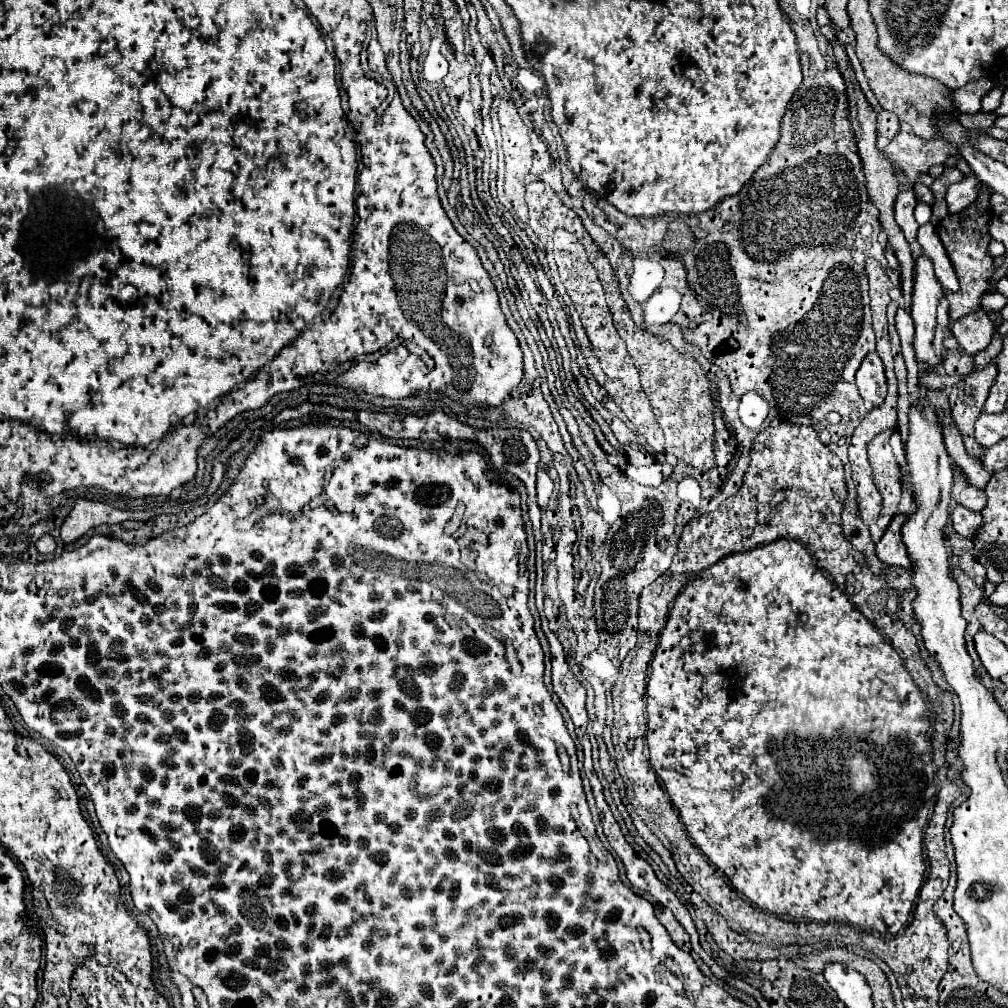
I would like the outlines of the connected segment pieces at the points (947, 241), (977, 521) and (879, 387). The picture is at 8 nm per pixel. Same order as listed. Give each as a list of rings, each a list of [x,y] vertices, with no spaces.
[[[980,184],[978,186],[978,196],[970,206],[966,206],[958,214],[948,214],[938,222],[938,236],[940,236],[946,252],[948,252],[948,258],[952,262],[954,272],[956,272],[958,282],[960,282],[958,292],[950,292],[950,290],[944,288],[946,300],[950,304],[950,320],[952,322],[956,318],[968,316],[970,312],[980,310],[980,298],[984,294],[988,294],[988,290],[990,290],[990,280],[992,280],[992,274],[996,272],[994,256],[990,256],[990,252],[988,252],[988,244],[992,240],[990,232],[988,232],[990,218],[992,218],[990,190],[986,188],[986,184]]]
[[[956,506],[952,512],[952,526],[958,534],[962,534],[966,538],[974,538],[976,530],[982,528],[982,514],[970,512],[964,506]]]
[[[870,352],[860,370],[856,372],[856,384],[860,390],[860,396],[870,402],[872,406],[884,404],[888,386],[886,386],[886,376],[884,376],[884,364],[876,352]]]

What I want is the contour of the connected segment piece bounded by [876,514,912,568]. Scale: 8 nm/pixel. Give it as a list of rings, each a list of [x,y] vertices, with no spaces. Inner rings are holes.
[[[898,514],[894,516],[894,520],[890,522],[888,530],[884,532],[884,536],[880,538],[880,542],[876,544],[876,554],[878,558],[888,564],[888,566],[902,566],[902,568],[912,568],[910,564],[910,556],[906,552],[906,546],[902,544],[902,524],[906,522],[906,514]]]

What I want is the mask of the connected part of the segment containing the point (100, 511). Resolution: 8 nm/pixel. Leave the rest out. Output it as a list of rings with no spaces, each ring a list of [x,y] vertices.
[[[78,498],[74,502],[74,508],[66,516],[62,524],[62,542],[70,544],[84,536],[88,530],[106,524],[106,522],[124,522],[124,520],[138,520],[138,512],[128,512],[128,510],[118,510],[106,502],[94,502],[94,500],[84,500]]]

